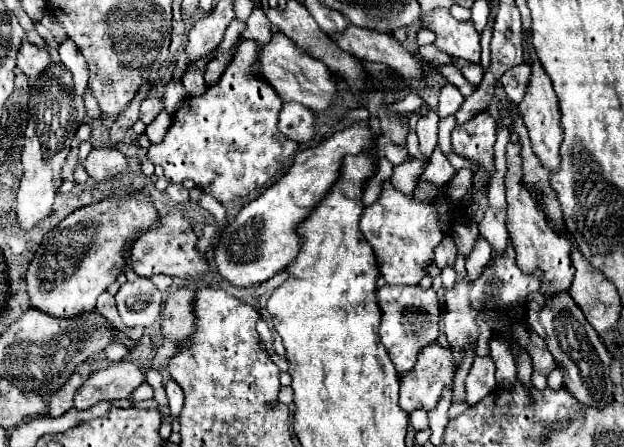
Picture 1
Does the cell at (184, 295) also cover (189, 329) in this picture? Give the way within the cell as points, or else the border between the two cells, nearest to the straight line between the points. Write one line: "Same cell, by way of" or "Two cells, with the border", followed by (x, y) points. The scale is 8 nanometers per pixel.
Same cell, by way of (182, 312)

